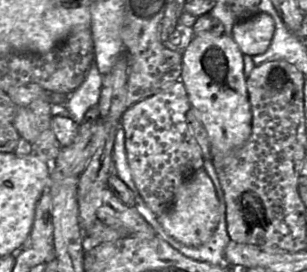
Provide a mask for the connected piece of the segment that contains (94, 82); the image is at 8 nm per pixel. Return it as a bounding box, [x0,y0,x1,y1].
[65,61,102,125]

